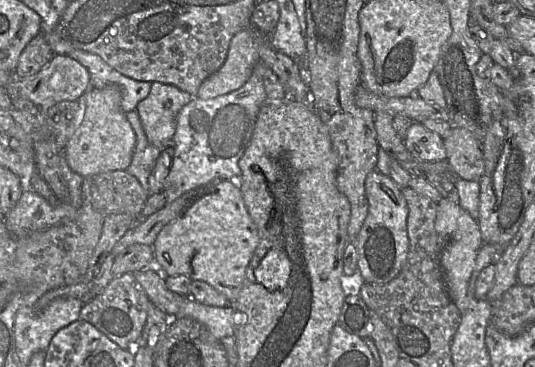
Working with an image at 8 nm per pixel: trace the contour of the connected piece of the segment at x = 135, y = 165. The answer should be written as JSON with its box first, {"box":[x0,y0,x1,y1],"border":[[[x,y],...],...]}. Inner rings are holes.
{"box":[125,110,163,193],"border":[[[136,110],[125,114],[136,136],[136,146],[132,161],[126,169],[126,172],[136,177],[144,191],[148,193],[149,175],[155,166],[161,150],[163,149],[159,149],[148,142]]]}

